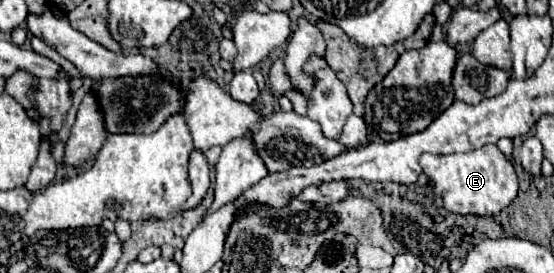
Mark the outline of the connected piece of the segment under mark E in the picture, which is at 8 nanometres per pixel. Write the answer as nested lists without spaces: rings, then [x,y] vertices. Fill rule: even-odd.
[[[485,144],[479,150],[467,154],[433,156],[423,154],[419,160],[423,172],[429,176],[431,190],[441,196],[443,206],[461,216],[497,216],[517,198],[517,174],[509,158],[495,144]]]

